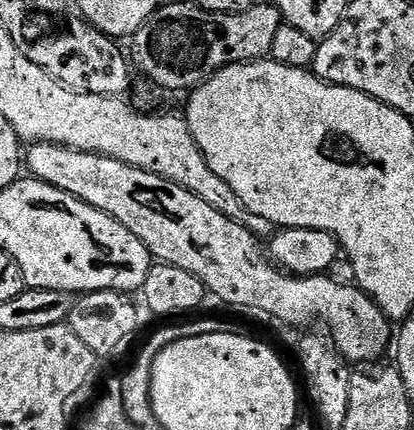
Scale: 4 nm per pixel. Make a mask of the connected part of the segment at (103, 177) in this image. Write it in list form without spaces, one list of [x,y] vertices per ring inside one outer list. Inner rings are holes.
[[[55,143],[28,146],[25,167],[42,183],[52,183],[113,216],[145,244],[158,262],[193,273],[210,294],[212,291],[231,307],[248,307],[291,327],[307,327],[314,319],[320,319],[327,323],[326,334],[335,350],[351,365],[371,363],[386,353],[390,343],[392,346],[392,320],[358,286],[342,287],[327,279],[331,277],[326,274],[292,277],[284,273],[269,258],[250,226],[233,222],[189,189],[165,177],[104,155],[58,147]]]

